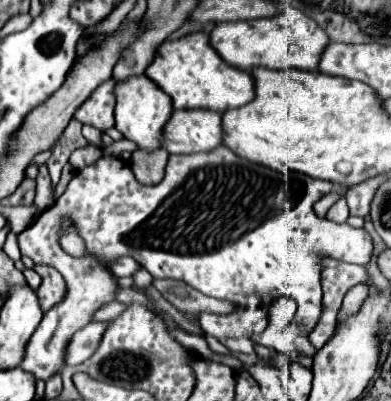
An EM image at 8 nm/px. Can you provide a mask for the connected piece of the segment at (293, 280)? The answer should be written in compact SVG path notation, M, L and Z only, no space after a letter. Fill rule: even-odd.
M227 146L193 156L169 156L165 178L157 186L139 184L129 164L121 158L103 156L95 164L85 166L71 178L67 190L57 198L55 206L41 212L39 218L35 218L35 222L17 236L23 256L29 256L33 262L39 264L55 266L67 282L65 298L49 312L45 312L39 328L25 346L25 356L19 368L31 372L35 378L41 380L47 380L61 370L69 338L79 328L91 322L91 314L99 306L115 298L115 276L107 270L107 262L119 256L135 258L143 268L147 268L153 278L183 280L199 292L217 300L227 300L235 306L251 306L253 302L261 304L265 302L265 298L269 298L267 302L275 302L283 294L293 296L297 302L297 314L291 322L291 332L299 336L309 336L317 326L323 310L319 284L321 256L333 256L333 259L365 266L373 252L373 242L365 228L335 224L315 214L313 204L329 190L331 182L311 180L309 176L297 172L283 174L277 170L269 170L237 156ZM65 214L71 216L71 220L77 224L87 244L89 254L85 258L73 258L65 254L59 246L59 218Z

